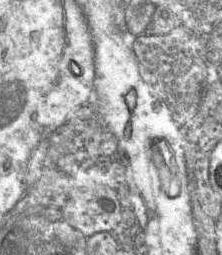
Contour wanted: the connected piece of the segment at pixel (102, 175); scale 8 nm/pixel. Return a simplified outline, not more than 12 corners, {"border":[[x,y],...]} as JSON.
{"border":[[108,169],[71,177],[63,220],[86,238],[112,232],[121,206]]}

